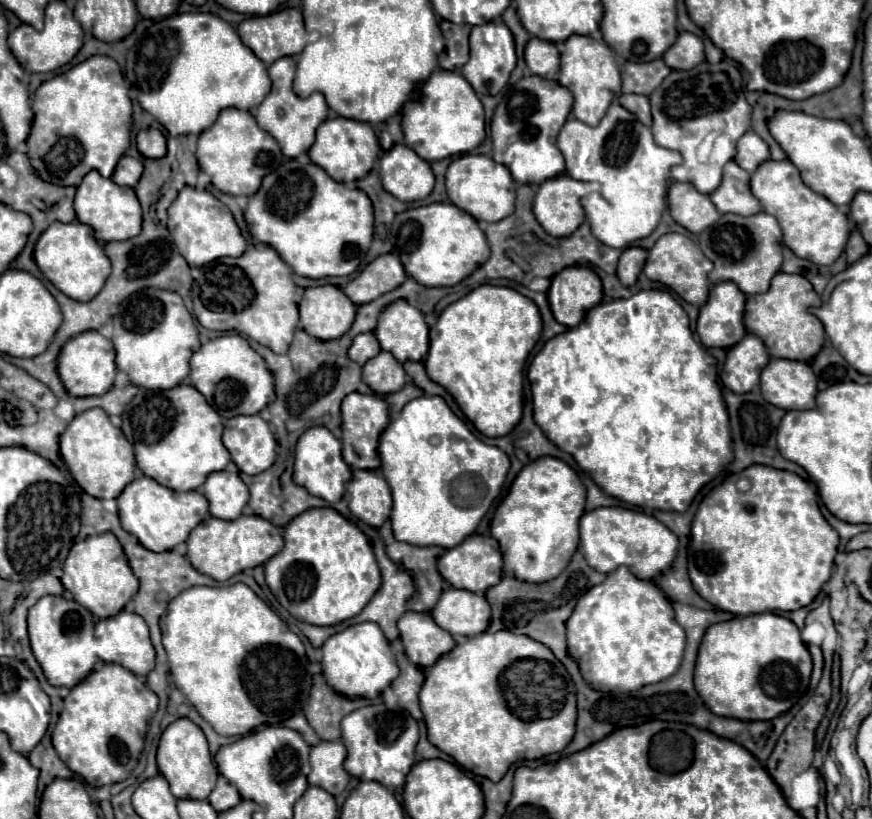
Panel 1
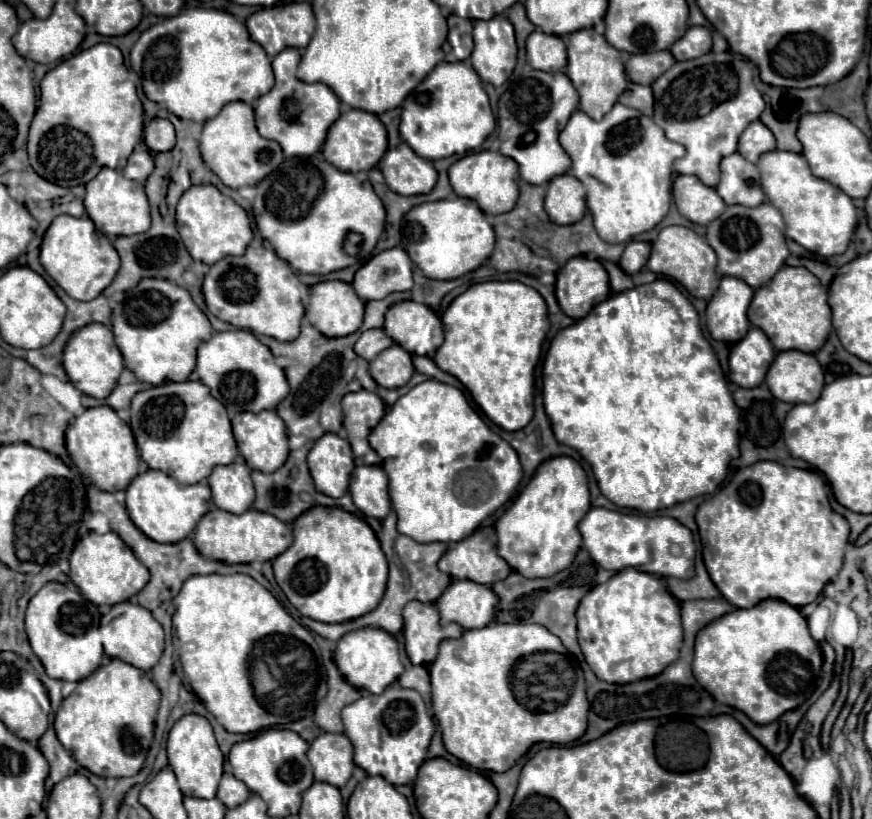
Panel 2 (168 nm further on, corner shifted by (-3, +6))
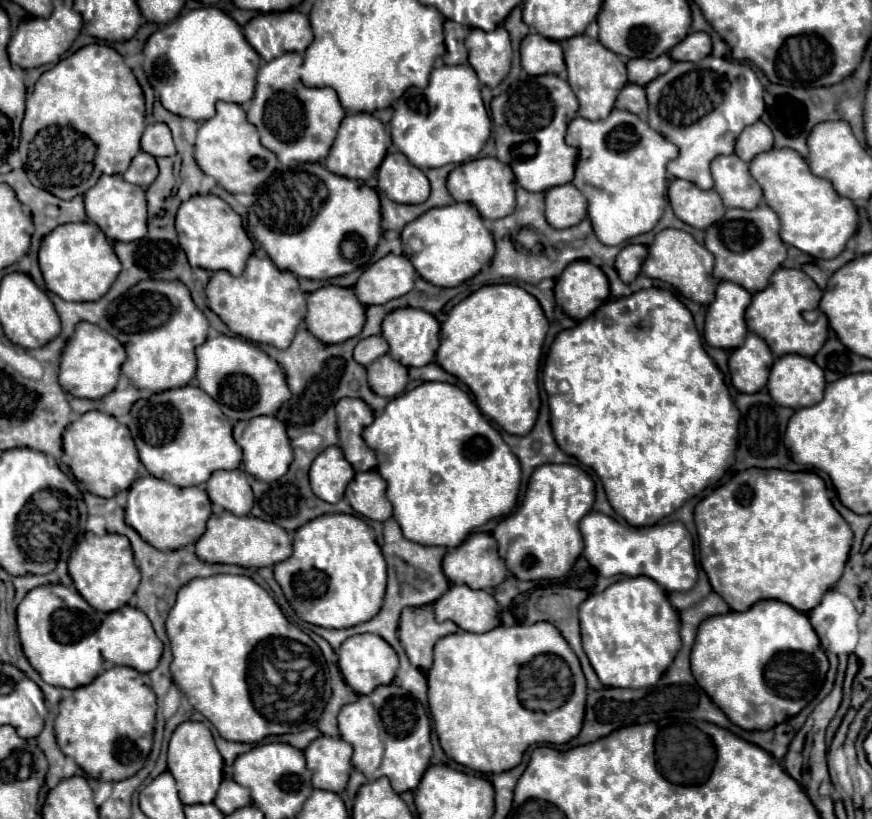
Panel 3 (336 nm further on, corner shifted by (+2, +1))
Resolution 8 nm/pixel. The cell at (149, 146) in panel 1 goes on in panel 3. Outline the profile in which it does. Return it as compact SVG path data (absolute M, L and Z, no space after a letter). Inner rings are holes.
M163 122L149 124L141 136L141 150L151 156L175 156L175 146L171 138L171 130Z

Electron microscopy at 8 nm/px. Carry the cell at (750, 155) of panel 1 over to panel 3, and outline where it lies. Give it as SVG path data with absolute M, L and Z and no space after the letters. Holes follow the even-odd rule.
M759 120L741 132L735 154L741 156L741 160L751 162L757 154L767 152L769 148L773 148L773 132L765 122Z

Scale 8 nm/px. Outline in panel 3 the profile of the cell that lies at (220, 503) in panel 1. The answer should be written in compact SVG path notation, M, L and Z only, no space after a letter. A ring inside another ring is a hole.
M217 470L205 484L205 490L213 504L237 514L245 516L253 508L253 490L249 484L249 476L237 470Z

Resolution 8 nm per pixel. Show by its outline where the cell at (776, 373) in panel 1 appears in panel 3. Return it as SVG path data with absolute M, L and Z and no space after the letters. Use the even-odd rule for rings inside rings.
M785 354L775 360L767 390L781 406L795 410L813 406L823 398L825 374L811 358Z

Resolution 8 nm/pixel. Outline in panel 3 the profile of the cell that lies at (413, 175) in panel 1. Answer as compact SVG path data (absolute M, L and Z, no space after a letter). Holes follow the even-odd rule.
M401 152L387 154L379 168L379 190L399 204L421 204L429 198L427 176Z

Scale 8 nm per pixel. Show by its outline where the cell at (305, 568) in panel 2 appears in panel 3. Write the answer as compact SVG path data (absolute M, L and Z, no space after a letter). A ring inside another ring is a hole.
M323 514L295 532L293 554L289 560L275 564L275 580L301 620L323 628L351 628L379 614L385 598L387 566L365 520L351 514Z

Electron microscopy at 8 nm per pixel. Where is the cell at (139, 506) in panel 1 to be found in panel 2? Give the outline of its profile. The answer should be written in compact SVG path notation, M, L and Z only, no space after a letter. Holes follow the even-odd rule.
M146 471L138 475L126 489L126 511L132 523L158 543L178 543L186 539L198 519L210 509L210 487L206 483L180 485L176 479L162 471Z

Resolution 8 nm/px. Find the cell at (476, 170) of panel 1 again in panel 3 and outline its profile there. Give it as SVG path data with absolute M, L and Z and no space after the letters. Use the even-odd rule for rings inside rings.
M477 158L465 164L459 164L447 178L449 194L457 202L473 204L485 220L505 218L515 210L515 176L507 164L501 164L497 158Z

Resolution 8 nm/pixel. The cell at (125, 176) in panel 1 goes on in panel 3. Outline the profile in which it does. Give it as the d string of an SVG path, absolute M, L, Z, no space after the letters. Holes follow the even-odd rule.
M139 152L131 160L131 166L123 174L123 178L131 184L137 184L137 186L149 186L157 178L157 174L159 174L159 170L157 170L155 158L149 156L147 152Z

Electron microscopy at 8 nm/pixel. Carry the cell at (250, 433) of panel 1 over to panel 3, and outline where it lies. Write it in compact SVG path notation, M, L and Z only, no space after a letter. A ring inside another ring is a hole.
M257 416L247 422L241 420L233 426L233 436L235 436L235 442L243 450L243 466L247 474L251 474L253 478L263 480L263 482L273 482L289 470L289 464L293 462L291 442L289 442L285 424L277 420L275 416Z

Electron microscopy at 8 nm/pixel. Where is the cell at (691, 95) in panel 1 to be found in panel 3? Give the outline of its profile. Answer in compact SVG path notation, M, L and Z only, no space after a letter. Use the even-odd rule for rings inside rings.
M707 56L699 62L673 62L671 70L659 76L657 80L649 82L645 90L647 90L647 100L649 100L649 126L661 132L661 136L665 136L669 142L673 142L679 148L679 156L667 164L669 176L689 180L697 184L697 188L713 188L713 178L709 170L711 160L721 154L733 154L737 136L743 132L745 126L755 124L765 110L763 84L759 82L753 68L749 64L731 62L727 58ZM703 68L705 68L705 108L699 108L703 106L703 84L701 84Z

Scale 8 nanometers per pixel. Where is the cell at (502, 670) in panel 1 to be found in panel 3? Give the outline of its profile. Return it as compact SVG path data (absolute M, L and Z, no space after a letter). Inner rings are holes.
M537 622L531 626L497 626L495 630L489 630L485 634L471 634L465 630L457 630L455 634L443 636L435 644L435 662L433 662L431 670L427 672L427 682L429 682L429 708L431 708L431 714L435 720L435 732L439 736L441 748L445 750L445 754L451 760L455 760L475 772L481 772L481 774L499 774L499 772L519 766L523 752L531 744L565 744L565 742L569 742L571 738L575 738L579 734L583 716L585 716L587 684L585 684L585 676L583 676L579 658L551 622Z

